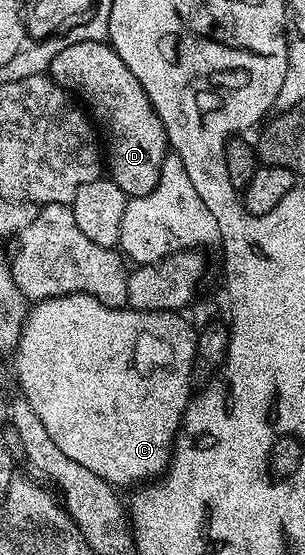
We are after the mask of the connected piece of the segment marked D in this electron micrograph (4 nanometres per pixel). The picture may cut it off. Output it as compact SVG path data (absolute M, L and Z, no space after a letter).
M106 40L72 42L72 46L64 46L64 50L60 50L60 54L56 54L56 58L52 58L48 75L59 86L77 97L99 125L101 125L100 123L106 124L104 160L108 165L109 179L114 180L116 186L120 186L120 190L124 190L124 194L128 198L148 194L158 184L162 164L168 155L166 131L144 90L144 86L140 86L140 82L136 82L132 70L128 70L128 66L124 66L120 54L116 54L116 50L111 48Z

